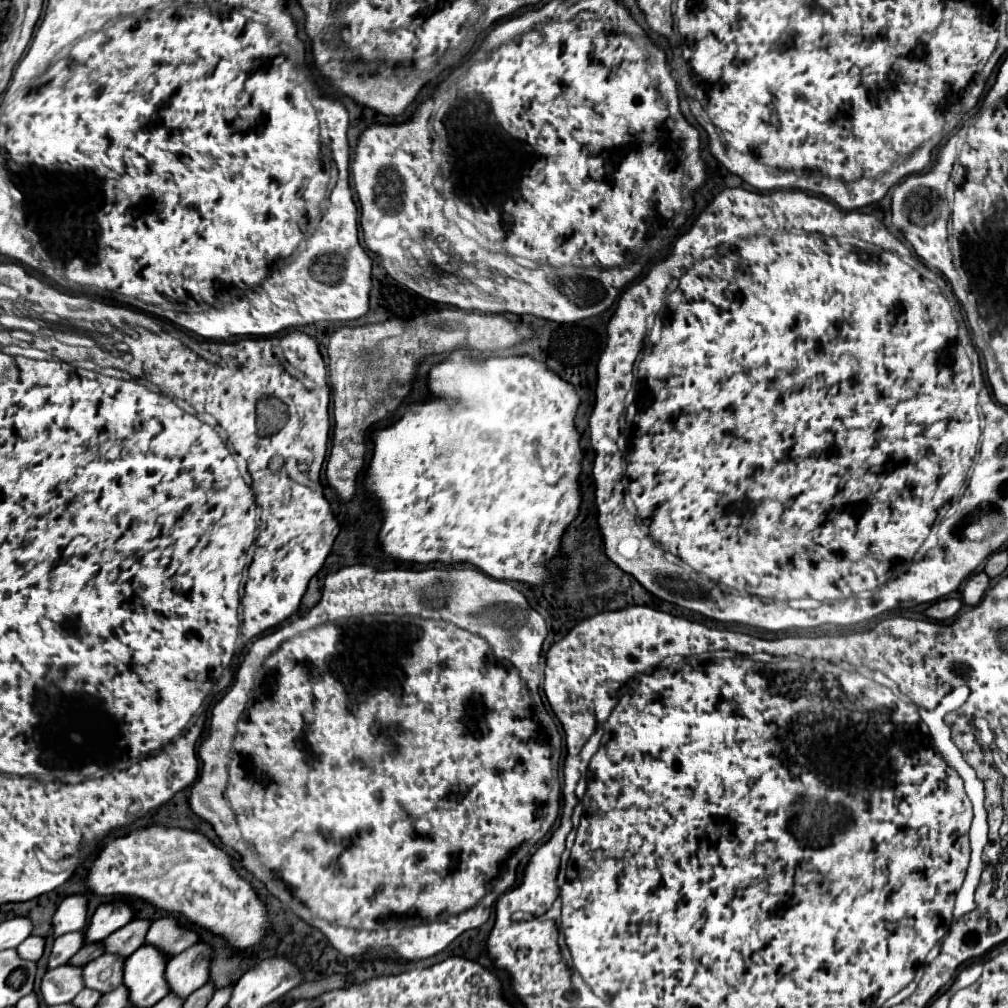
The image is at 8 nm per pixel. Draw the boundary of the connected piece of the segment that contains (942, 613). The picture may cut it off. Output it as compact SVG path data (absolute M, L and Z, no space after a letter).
M949 597L949 599L941 599L941 601L935 601L933 605L927 607L925 615L929 619L935 619L935 621L947 621L947 619L953 619L959 609L961 609L961 601L955 599L955 597Z

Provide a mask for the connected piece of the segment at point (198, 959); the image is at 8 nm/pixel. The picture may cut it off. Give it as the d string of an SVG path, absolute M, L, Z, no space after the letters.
M195 943L193 947L185 949L183 953L179 953L177 957L173 957L167 963L167 983L171 987L171 993L175 991L179 997L189 997L195 989L203 987L209 981L209 969L211 969L211 959L213 959L213 945L209 943Z

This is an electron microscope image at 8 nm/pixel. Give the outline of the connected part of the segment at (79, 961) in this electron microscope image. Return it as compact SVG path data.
M89 943L85 945L69 963L71 965L87 965L89 961L93 961L97 955L103 955L105 949L101 949L101 943Z

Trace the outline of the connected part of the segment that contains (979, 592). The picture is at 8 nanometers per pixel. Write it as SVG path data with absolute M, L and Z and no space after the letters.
M985 571L971 575L971 579L965 583L965 589L963 589L963 601L967 605L977 605L981 601L981 597L985 595L985 591L989 589L989 581L991 579Z

